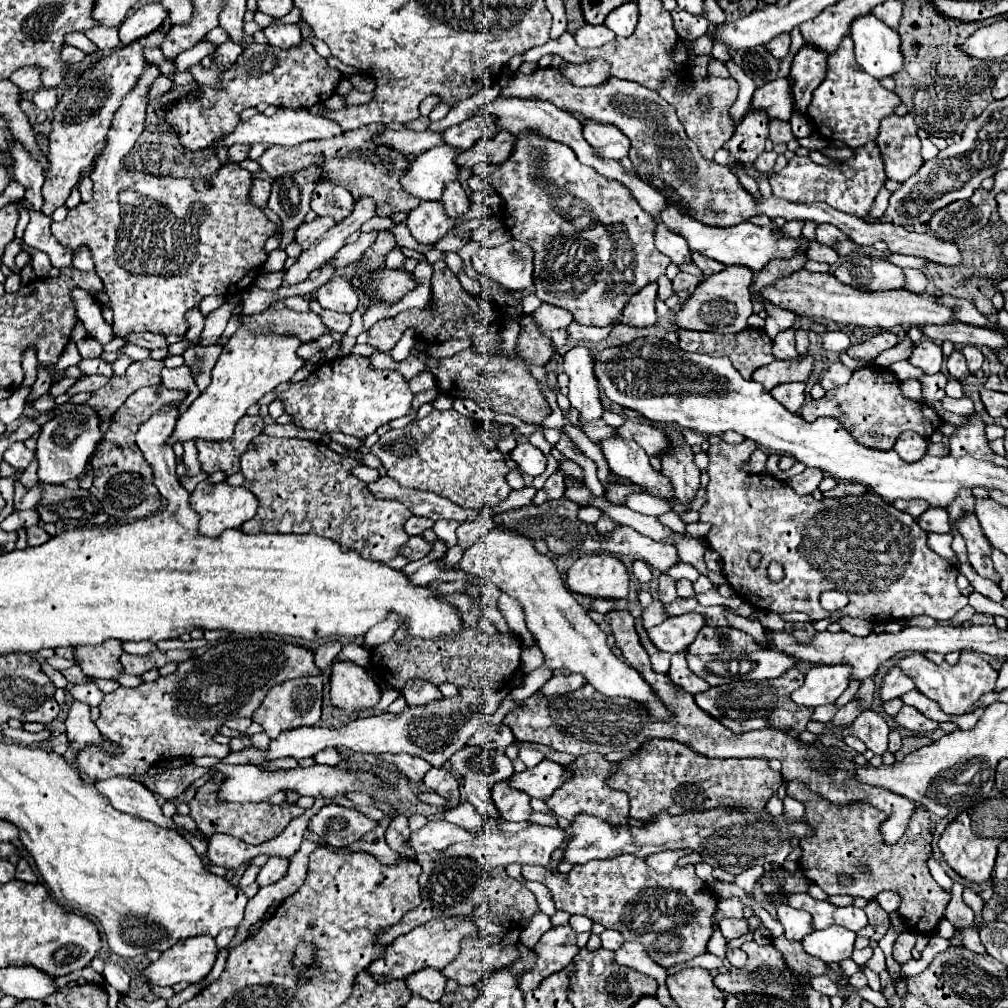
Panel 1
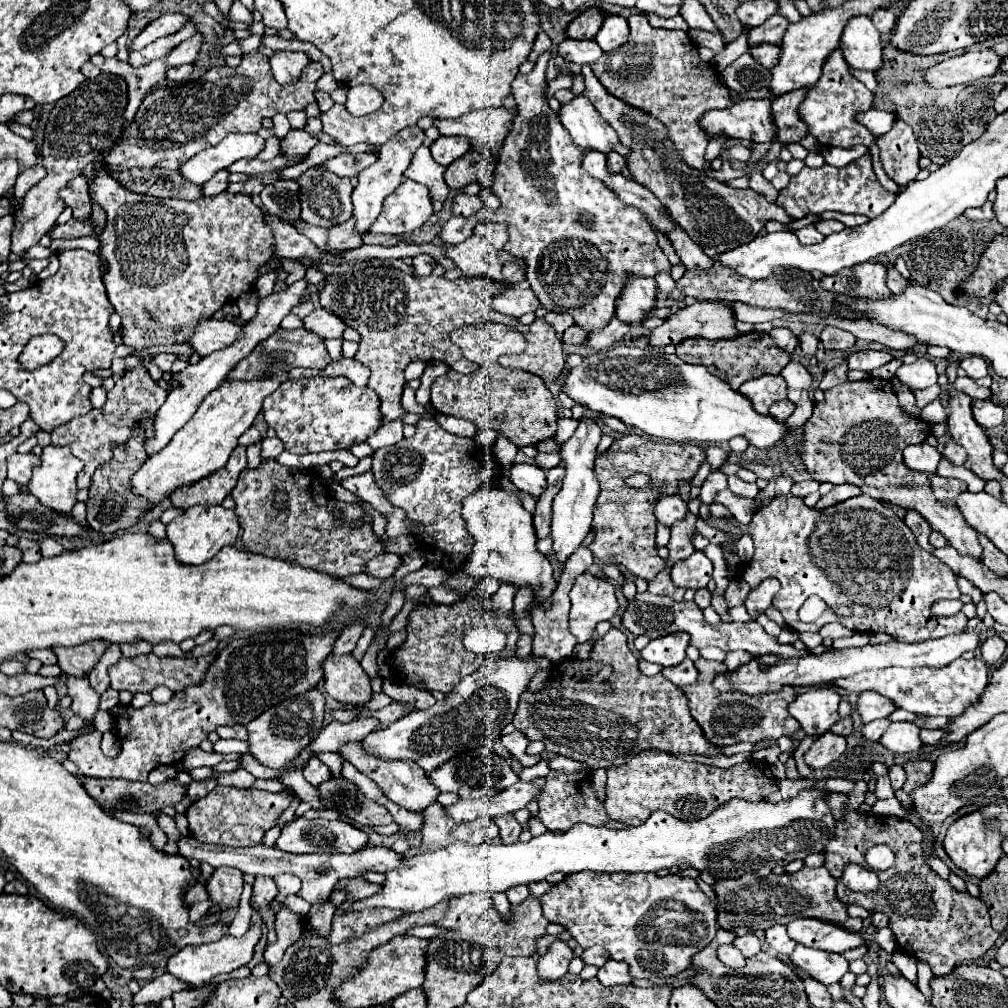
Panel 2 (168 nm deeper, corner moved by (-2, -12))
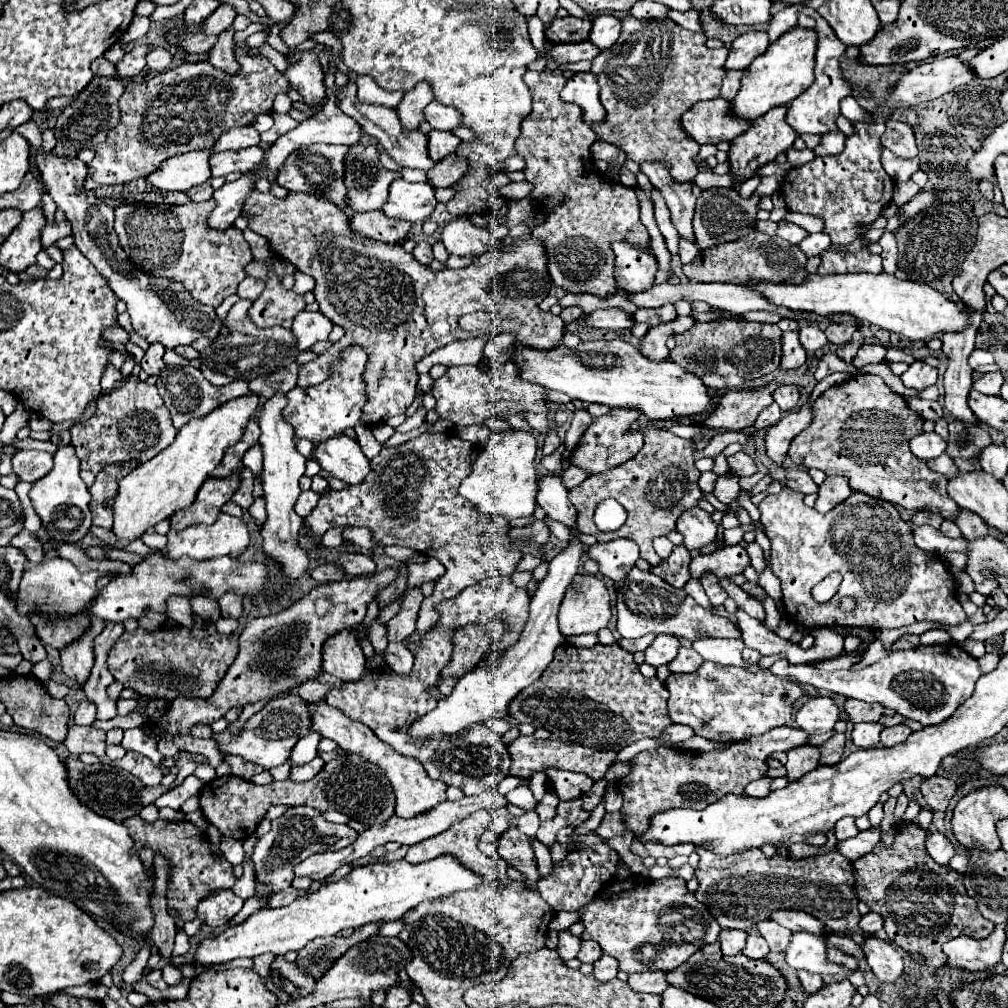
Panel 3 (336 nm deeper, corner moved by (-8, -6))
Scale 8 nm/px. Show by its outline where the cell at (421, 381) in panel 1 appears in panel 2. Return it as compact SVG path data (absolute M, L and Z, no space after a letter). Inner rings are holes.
M398 418L398 420L394 420L394 422L386 422L386 424L384 424L376 434L372 434L366 442L368 442L374 450L378 450L380 446L396 444L396 442L400 442L400 440L404 438L402 428L404 428L404 418Z

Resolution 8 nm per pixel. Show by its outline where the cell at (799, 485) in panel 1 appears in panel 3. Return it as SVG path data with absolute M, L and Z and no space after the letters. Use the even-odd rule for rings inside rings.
M800 468L786 470L786 488L802 492L802 494L814 494L814 492L818 492L818 486L808 476L808 472L800 470Z

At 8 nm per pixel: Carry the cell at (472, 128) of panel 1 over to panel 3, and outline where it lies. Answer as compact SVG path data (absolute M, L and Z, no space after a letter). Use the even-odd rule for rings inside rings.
M430 130L428 134L428 154L434 162L440 162L444 156L452 154L462 140L456 138L452 132L442 130Z

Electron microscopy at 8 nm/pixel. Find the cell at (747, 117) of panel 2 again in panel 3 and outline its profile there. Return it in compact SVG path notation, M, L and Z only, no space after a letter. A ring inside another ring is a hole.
M712 98L704 102L696 102L690 110L686 110L680 118L682 130L696 144L718 144L722 140L730 142L750 126L750 122L742 122L730 112L730 102L724 98Z

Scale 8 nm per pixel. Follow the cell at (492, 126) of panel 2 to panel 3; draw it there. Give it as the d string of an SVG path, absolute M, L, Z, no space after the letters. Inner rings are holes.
M432 100L424 108L424 118L436 130L452 130L452 128L460 126L460 114L458 114L458 110L454 110L452 106L438 104L436 100Z

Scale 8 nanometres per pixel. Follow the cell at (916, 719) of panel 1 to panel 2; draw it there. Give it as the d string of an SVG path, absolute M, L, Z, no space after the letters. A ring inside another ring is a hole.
M892 722L886 734L880 738L882 746L892 750L894 754L910 754L918 752L922 746L920 740L920 726L912 722Z

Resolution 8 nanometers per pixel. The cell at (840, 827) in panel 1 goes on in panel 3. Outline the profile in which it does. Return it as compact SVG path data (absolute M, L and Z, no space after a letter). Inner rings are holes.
M900 824L892 848L884 848L878 844L870 854L866 854L854 862L854 878L856 878L858 898L872 912L876 912L884 918L884 930L886 930L888 938L908 954L920 954L924 958L924 966L938 970L946 964L946 956L942 954L944 942L948 942L956 936L970 936L970 938L982 940L992 934L994 924L988 922L986 918L982 918L982 914L974 906L974 900L966 894L962 874L952 870L950 866L936 864L928 856L926 848L924 848L924 840L926 840L926 830L922 830L916 824Z

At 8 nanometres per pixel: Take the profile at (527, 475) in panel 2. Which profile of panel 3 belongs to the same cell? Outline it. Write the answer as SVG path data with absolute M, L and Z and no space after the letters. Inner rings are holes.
M560 476L542 478L536 500L538 500L538 506L542 506L552 520L562 522L568 528L574 526L578 510L568 500L568 490L564 488Z

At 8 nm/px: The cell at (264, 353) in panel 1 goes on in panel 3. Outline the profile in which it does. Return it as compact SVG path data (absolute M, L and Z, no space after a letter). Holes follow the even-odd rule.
M254 394L230 400L218 410L212 410L210 416L182 426L182 430L176 434L176 440L164 452L160 452L146 464L134 466L130 474L120 480L118 494L112 506L114 524L110 528L110 532L116 536L116 544L106 544L106 548L122 550L126 544L140 538L146 528L152 528L154 524L170 518L174 512L188 508L194 502L202 482L208 478L210 470L214 470L220 464L224 452L238 442L242 430L246 428L246 422L252 418L256 408L258 396Z

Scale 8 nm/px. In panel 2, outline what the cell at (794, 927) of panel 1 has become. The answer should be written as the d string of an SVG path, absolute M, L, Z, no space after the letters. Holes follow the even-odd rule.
M776 924L776 926L768 928L768 930L766 930L766 940L768 940L770 948L774 948L776 952L786 954L786 956L790 956L792 950L796 948L796 942L788 936L786 926L782 926L782 924Z

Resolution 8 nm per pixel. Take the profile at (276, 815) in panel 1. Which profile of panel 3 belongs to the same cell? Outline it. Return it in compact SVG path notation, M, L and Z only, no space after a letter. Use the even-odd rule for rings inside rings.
M338 752L336 760L326 762L324 768L310 782L296 784L284 780L284 782L270 782L266 786L258 786L238 776L222 776L204 784L200 790L200 808L206 820L214 824L222 832L222 836L232 836L238 840L246 840L256 832L258 822L264 818L266 810L272 804L307 805L320 812L336 810L352 820L372 826L386 822L394 814L396 798L392 794L392 784L384 776L382 768L364 760L358 754L346 754L346 752Z

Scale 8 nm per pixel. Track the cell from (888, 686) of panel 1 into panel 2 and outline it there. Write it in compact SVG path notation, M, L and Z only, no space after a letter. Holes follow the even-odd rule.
M868 690L868 692L862 692L858 698L858 712L864 724L878 718L886 718L894 710L896 710L896 704L888 696L882 696L880 692Z

